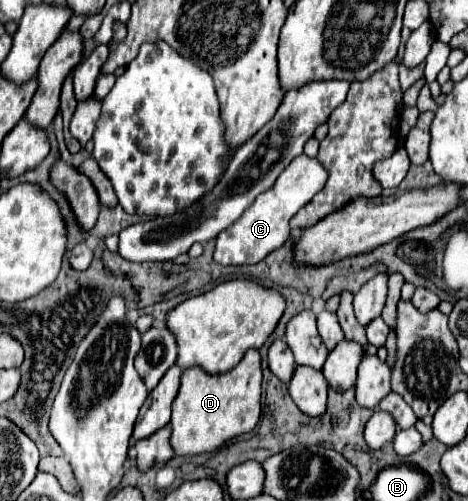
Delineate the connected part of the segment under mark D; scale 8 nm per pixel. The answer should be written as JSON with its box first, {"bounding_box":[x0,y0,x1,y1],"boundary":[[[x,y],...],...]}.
{"bounding_box":[170,349,260,457],"boundary":[[[248,349],[242,361],[220,375],[210,375],[204,369],[188,367],[182,373],[182,385],[176,401],[172,403],[172,437],[170,443],[176,455],[190,457],[202,455],[218,449],[224,441],[248,433],[256,427],[260,417],[260,353],[258,349]]]}

